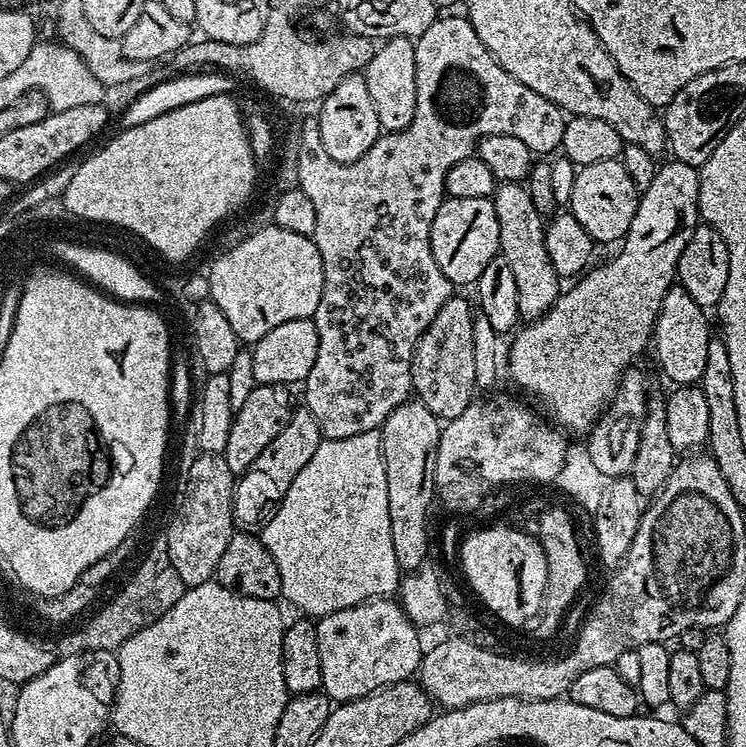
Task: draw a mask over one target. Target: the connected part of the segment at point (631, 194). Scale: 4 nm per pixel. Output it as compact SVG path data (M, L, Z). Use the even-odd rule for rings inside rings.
M619 159L606 162L585 164L574 178L574 194L570 210L578 222L582 222L582 230L590 234L597 245L612 244L623 241L630 230L630 222L634 222L634 214L640 197L636 184L626 174L623 163Z

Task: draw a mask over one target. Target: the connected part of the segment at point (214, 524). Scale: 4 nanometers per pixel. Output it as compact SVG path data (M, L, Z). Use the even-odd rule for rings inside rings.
M205 452L196 456L186 474L182 500L164 533L174 570L189 588L204 585L215 577L218 560L236 530L232 514L236 473L230 470L223 453Z

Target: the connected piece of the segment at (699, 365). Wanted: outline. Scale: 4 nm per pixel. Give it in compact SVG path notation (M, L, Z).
M673 286L666 294L666 298L662 298L662 306L658 310L658 318L652 331L651 347L656 348L656 360L660 363L665 378L673 380L671 382L673 385L699 385L702 370L706 370L706 346L710 346L710 342L714 339L713 333L708 333L708 316L709 313L700 308L698 302L694 302L694 298L690 298L690 294L686 294L686 290L679 286Z

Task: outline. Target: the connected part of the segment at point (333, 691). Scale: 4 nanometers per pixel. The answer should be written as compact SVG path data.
M392 598L367 600L358 606L326 614L315 621L318 634L318 658L322 658L322 691L329 700L357 700L391 684L411 680L420 671L420 636L417 625Z

